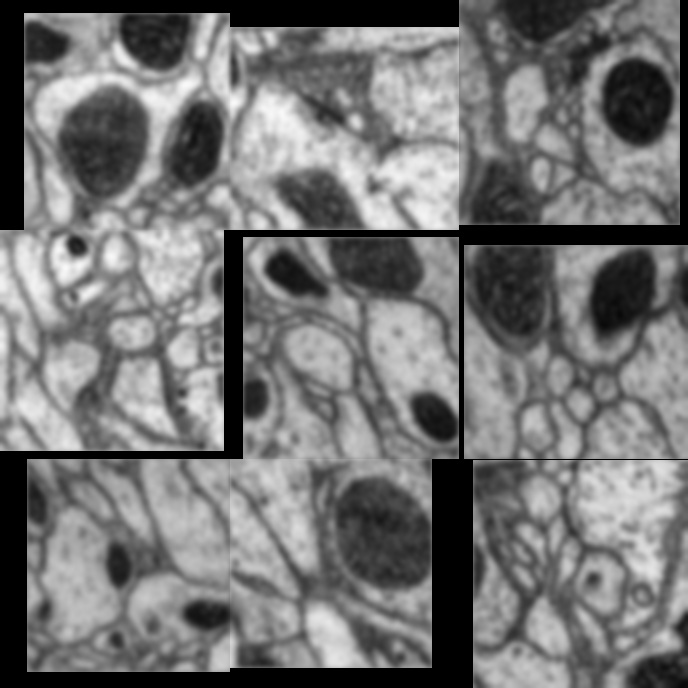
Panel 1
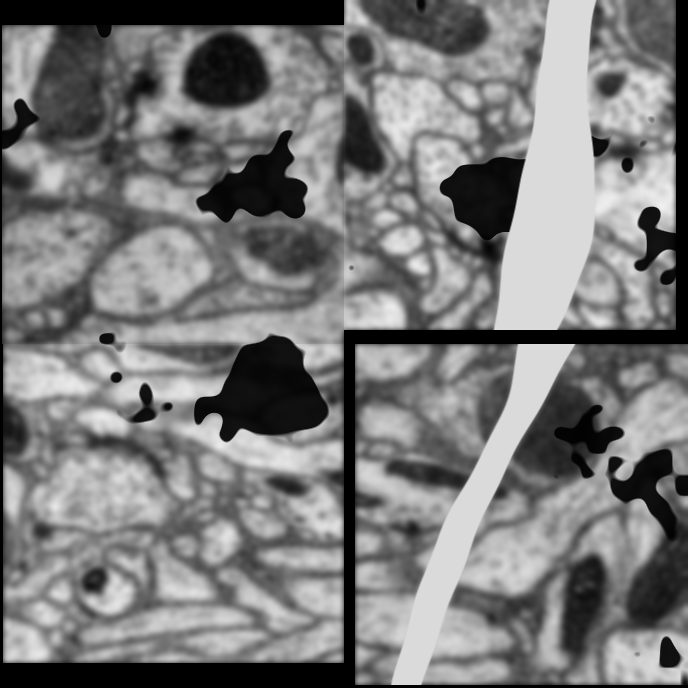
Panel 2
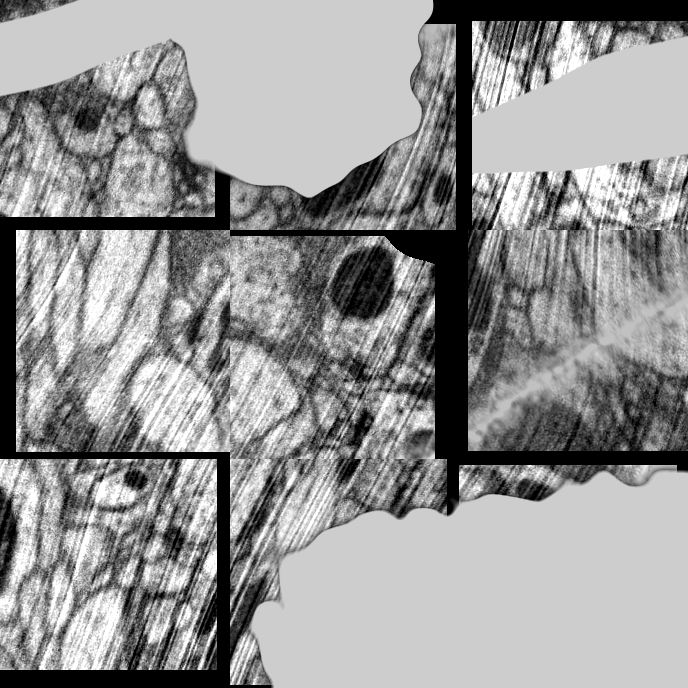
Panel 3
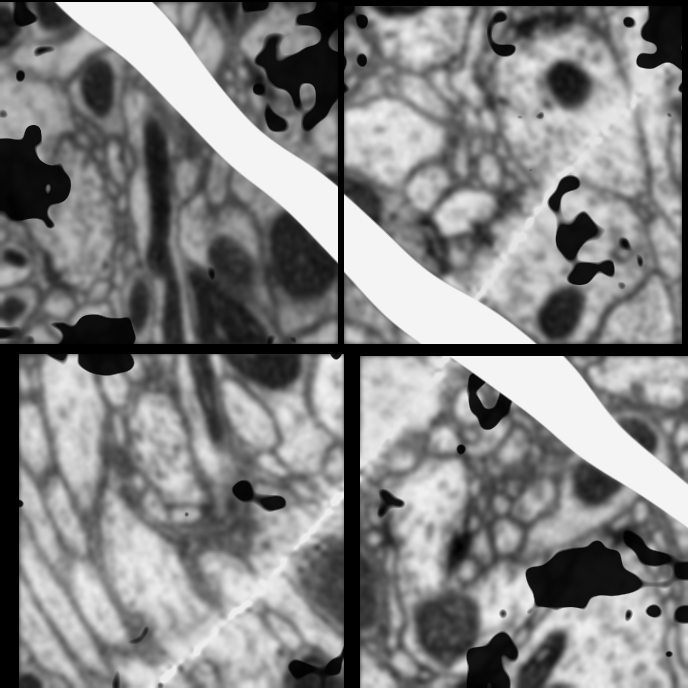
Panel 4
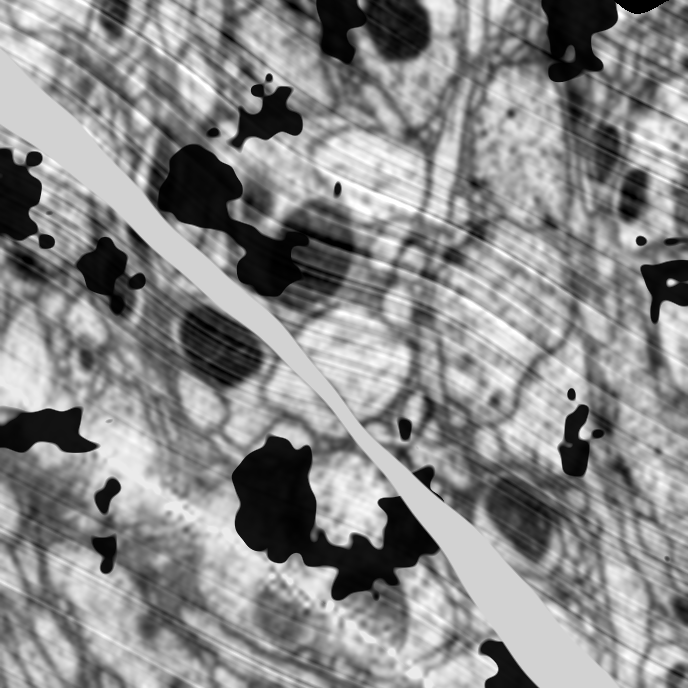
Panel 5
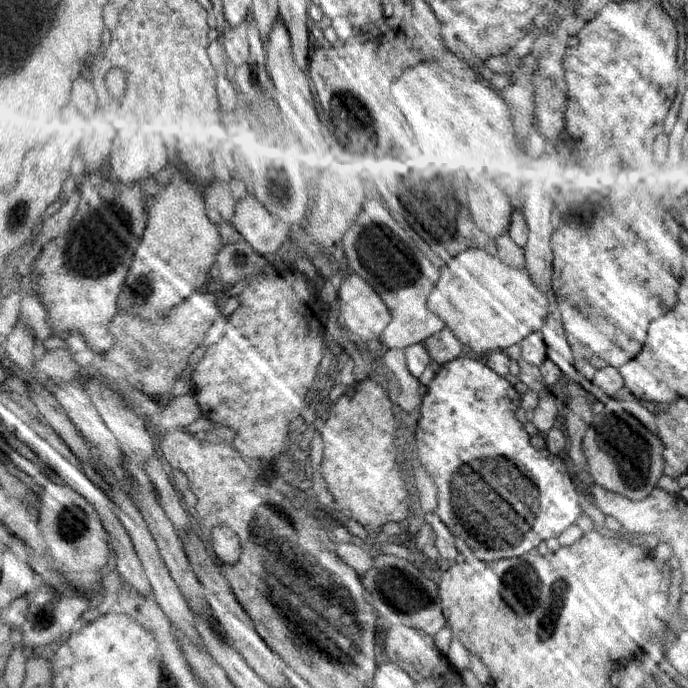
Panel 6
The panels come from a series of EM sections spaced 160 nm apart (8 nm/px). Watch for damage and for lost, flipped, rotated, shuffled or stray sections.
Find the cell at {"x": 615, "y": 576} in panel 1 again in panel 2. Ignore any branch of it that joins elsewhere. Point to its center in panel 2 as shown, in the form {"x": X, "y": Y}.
{"x": 591, "y": 280}

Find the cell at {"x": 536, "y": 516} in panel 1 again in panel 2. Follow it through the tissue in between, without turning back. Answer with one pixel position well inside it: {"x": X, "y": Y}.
{"x": 452, "y": 275}

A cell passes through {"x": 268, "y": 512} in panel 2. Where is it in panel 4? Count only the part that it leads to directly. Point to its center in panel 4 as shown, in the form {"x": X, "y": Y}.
{"x": 114, "y": 380}

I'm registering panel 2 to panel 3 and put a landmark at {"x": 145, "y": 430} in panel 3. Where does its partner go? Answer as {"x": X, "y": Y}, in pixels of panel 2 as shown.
{"x": 549, "y": 557}

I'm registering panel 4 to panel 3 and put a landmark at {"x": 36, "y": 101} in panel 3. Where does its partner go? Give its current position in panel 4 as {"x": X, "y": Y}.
{"x": 554, "y": 496}

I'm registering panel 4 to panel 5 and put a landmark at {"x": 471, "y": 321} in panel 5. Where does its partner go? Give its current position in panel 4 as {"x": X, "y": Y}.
{"x": 538, "y": 272}

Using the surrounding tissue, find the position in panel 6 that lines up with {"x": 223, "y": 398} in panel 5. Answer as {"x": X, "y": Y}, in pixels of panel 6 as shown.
{"x": 380, "y": 305}

